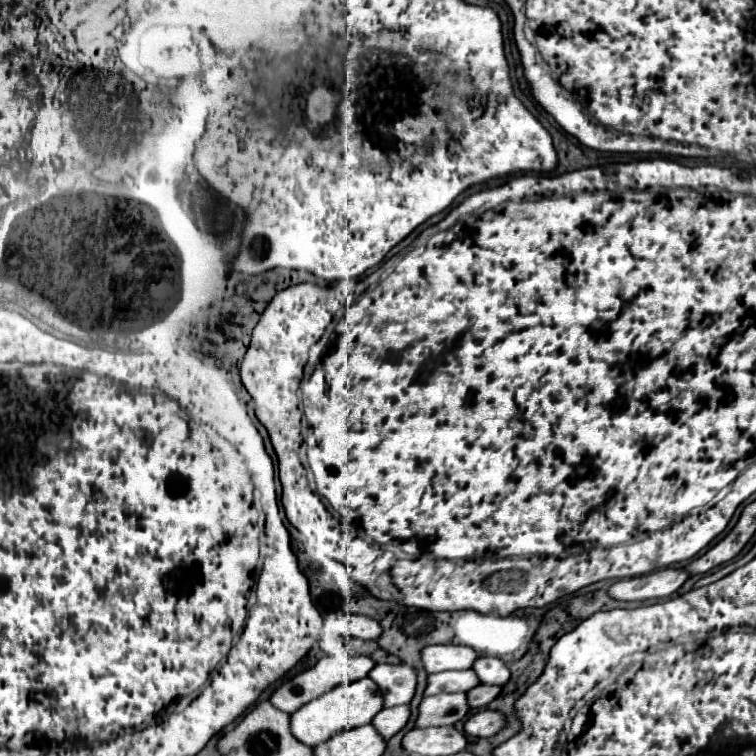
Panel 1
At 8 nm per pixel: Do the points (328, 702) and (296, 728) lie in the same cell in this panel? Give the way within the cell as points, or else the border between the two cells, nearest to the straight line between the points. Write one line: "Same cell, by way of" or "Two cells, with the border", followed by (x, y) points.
Same cell, by way of (300, 723)

